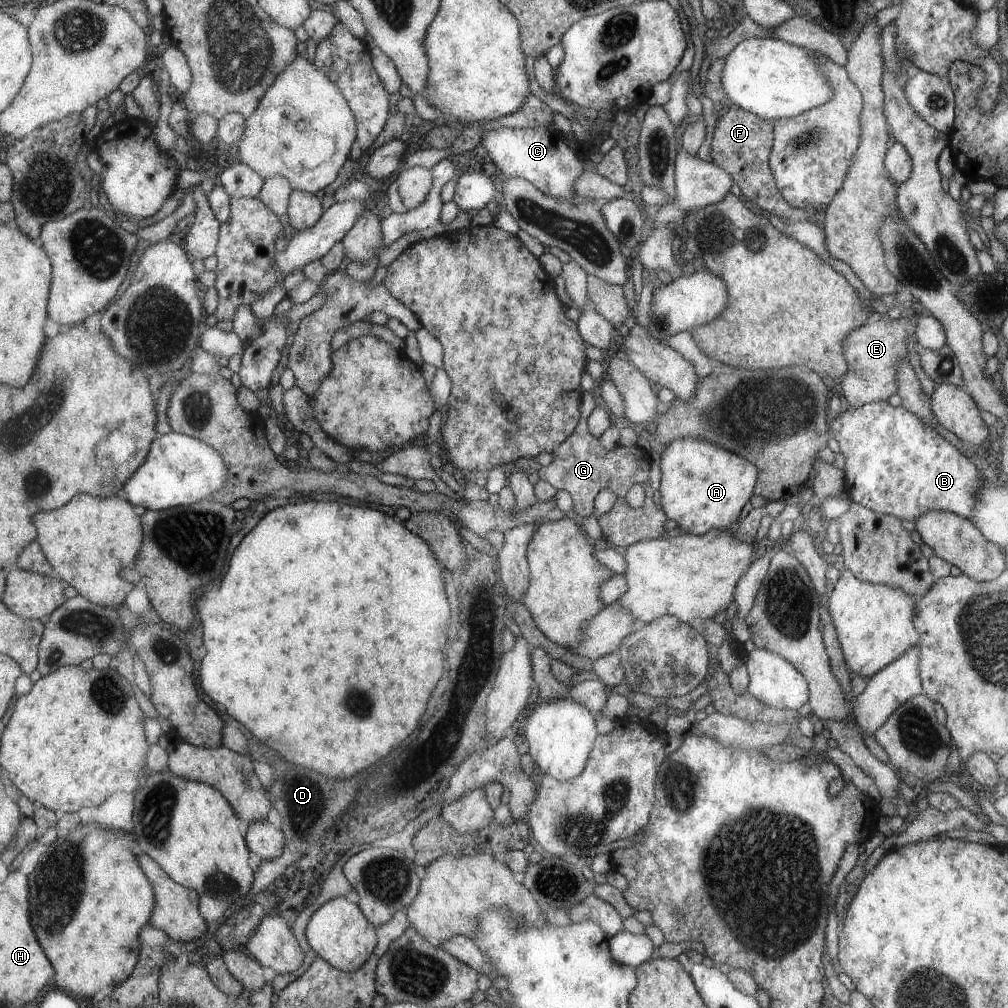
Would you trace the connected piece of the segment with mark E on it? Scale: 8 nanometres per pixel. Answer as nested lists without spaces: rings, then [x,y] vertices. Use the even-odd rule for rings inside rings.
[[[917,315],[899,317],[888,321],[865,323],[845,336],[845,360],[849,360],[849,372],[839,379],[842,397],[850,407],[860,407],[871,401],[885,401],[896,393],[896,364],[907,358],[905,342],[916,330]]]

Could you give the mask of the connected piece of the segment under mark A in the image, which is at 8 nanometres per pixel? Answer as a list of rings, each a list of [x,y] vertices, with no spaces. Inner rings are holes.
[[[699,439],[674,440],[660,450],[659,468],[661,472],[658,490],[660,492],[660,507],[664,515],[673,520],[685,533],[702,535],[707,531],[717,529],[717,526],[727,526],[737,520],[739,510],[751,496],[751,488],[756,484],[758,475],[756,465],[743,457],[722,449],[714,444]]]

